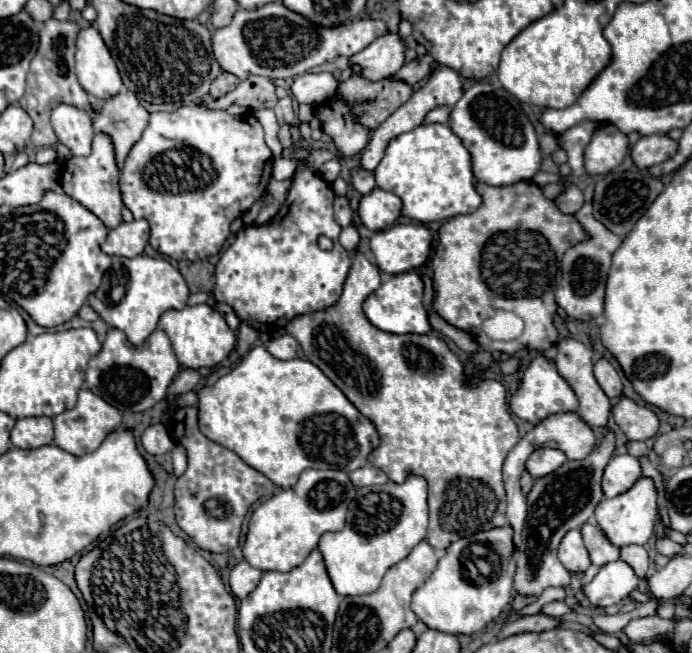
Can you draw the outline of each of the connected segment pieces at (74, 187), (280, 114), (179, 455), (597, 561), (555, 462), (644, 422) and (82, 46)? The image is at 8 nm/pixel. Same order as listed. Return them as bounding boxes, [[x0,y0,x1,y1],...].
[[62,133,122,229],[274,99,296,125],[172,445,186,477],[582,523,620,567],[526,447,566,479],[612,397,658,441],[76,27,122,99]]

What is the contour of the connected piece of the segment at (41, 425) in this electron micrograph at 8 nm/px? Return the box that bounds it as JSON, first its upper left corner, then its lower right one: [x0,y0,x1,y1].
[10,417,54,449]

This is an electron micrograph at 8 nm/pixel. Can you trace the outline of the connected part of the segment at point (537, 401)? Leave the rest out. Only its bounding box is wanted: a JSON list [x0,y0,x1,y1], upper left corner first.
[510,355,578,423]

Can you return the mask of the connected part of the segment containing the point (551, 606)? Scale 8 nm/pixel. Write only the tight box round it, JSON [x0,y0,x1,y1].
[540,601,572,617]

